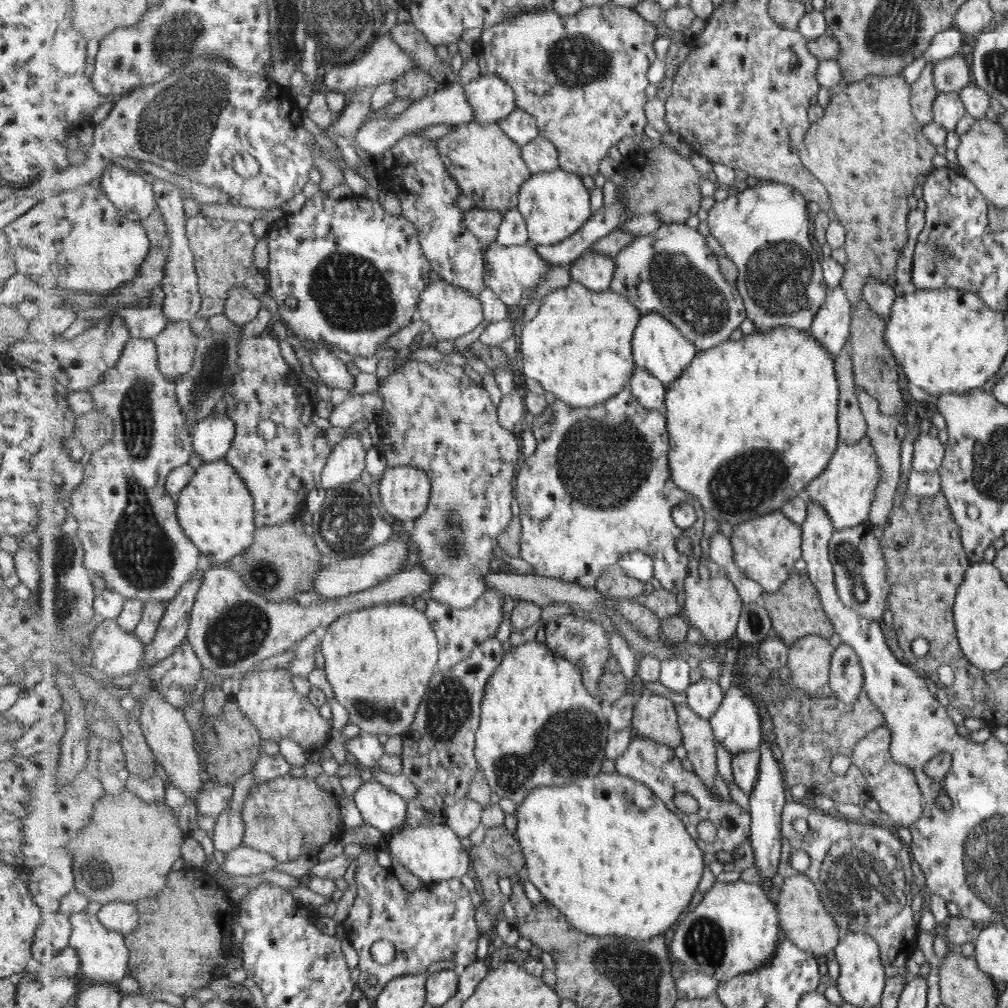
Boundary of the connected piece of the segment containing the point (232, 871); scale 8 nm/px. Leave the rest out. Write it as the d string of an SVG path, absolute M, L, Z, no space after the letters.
M243 844L237 849L225 854L222 871L233 877L242 876L247 878L252 875L259 875L268 870L271 871L277 863L281 862L273 855L265 851L248 848Z

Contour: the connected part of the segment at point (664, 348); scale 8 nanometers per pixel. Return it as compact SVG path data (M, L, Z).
M651 313L642 316L632 341L632 350L636 367L649 370L653 376L663 382L666 390L686 372L698 356L698 348L687 339L678 327L674 326L663 314Z

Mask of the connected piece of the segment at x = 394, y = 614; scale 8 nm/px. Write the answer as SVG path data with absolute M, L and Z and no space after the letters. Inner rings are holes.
M401 602L378 604L361 610L355 608L352 613L338 618L325 629L321 645L326 662L326 678L332 686L335 699L347 707L351 714L350 722L356 724L360 732L387 736L404 735L410 729L430 688L440 649L438 635L425 611L419 612L412 605L405 606Z

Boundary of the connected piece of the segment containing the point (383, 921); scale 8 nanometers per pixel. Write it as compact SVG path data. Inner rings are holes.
M367 846L365 848L367 849L356 858L356 897L346 919L339 927L342 935L358 953L357 968L361 974L357 986L367 1000L377 998L386 988L386 984L394 978L421 974L435 962L452 960L462 969L477 961L477 944L481 931L476 918L478 911L469 888L461 880L452 879L426 884L411 893L406 892L401 882L398 882L393 868L379 866L378 849ZM371 938L393 940L397 948L397 958L387 966L375 962L369 949ZM369 974L377 978L374 985L369 985Z

